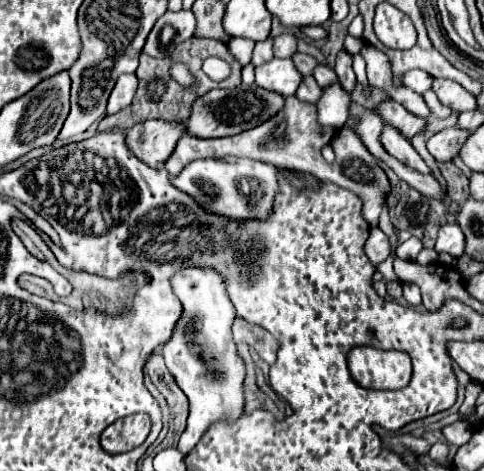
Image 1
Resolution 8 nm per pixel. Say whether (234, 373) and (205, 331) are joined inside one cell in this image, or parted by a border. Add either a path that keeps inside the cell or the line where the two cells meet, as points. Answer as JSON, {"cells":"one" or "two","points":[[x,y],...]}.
{"cells":"one","points":[[216,352]]}

